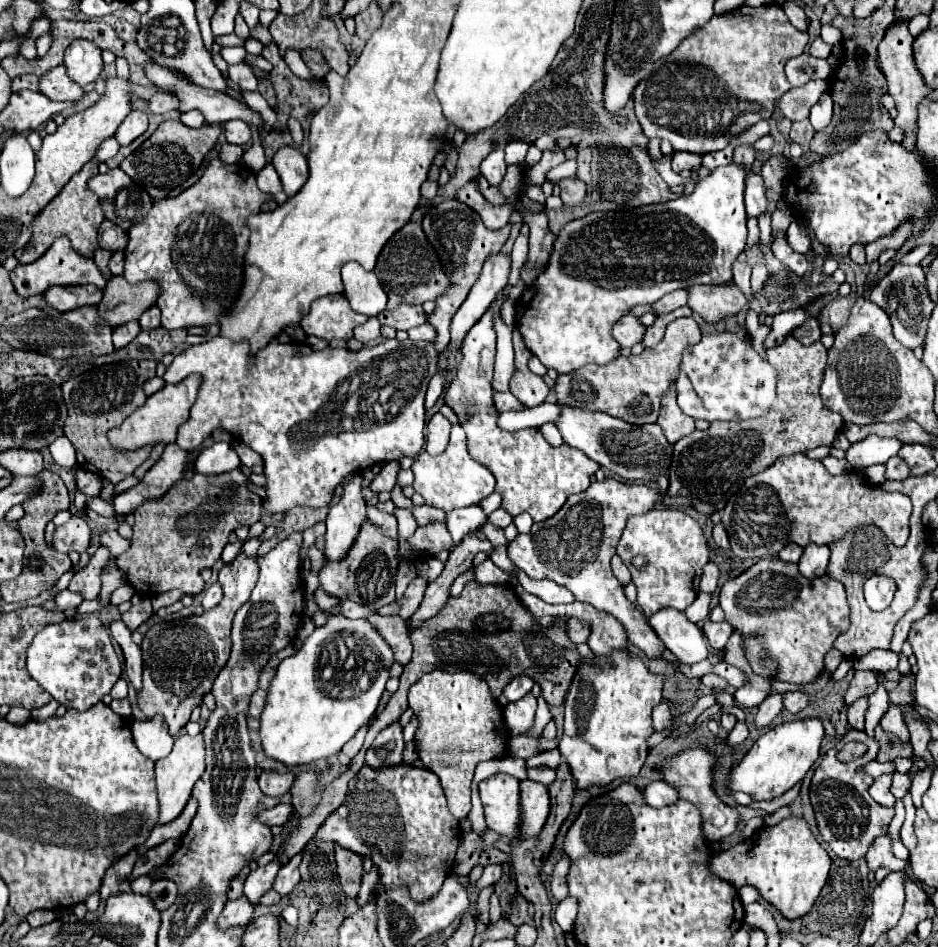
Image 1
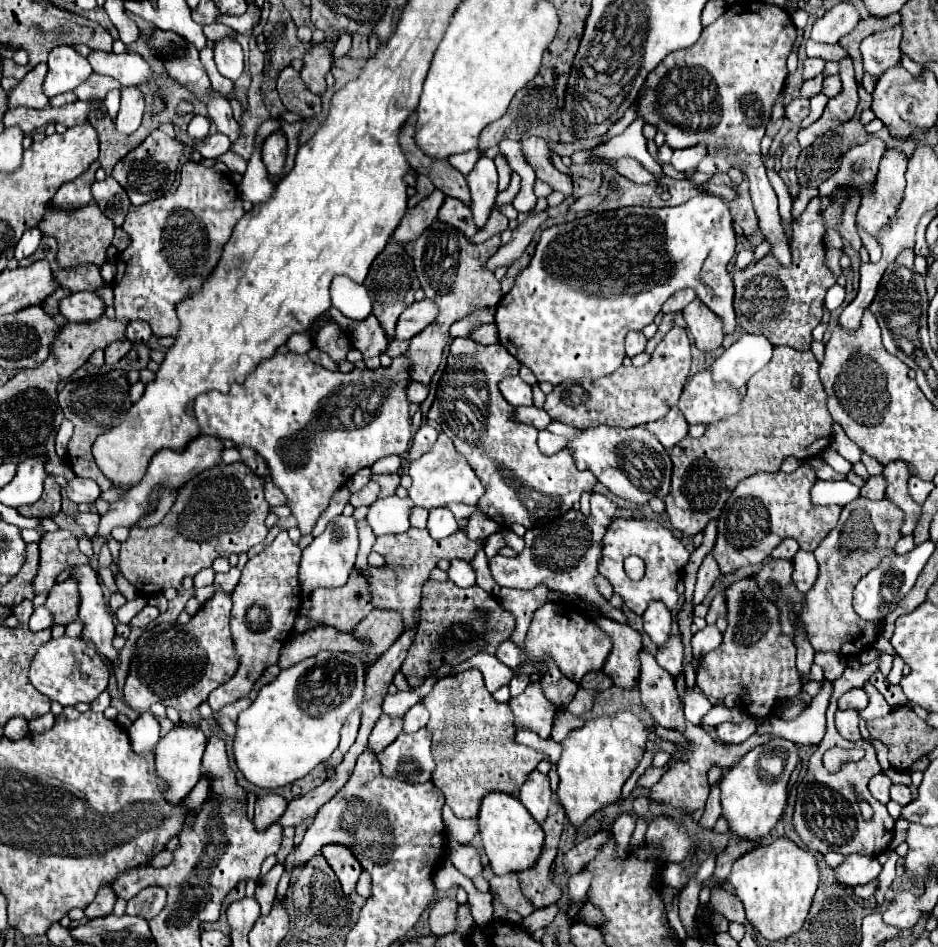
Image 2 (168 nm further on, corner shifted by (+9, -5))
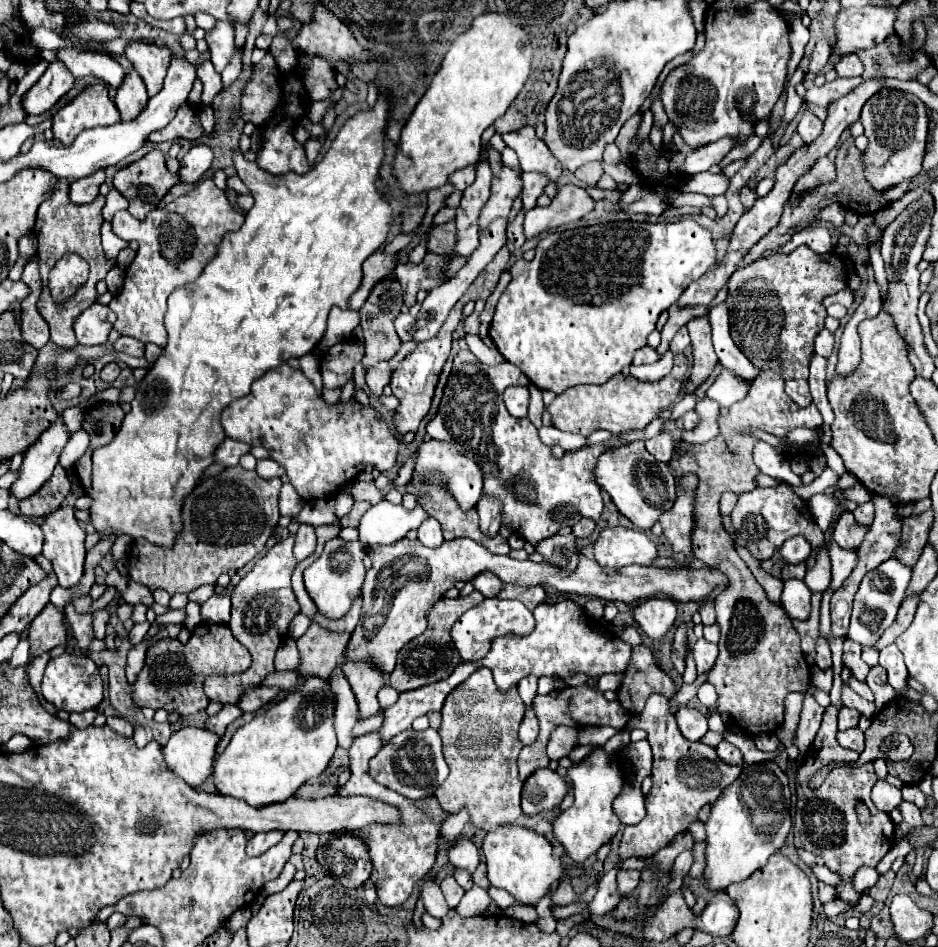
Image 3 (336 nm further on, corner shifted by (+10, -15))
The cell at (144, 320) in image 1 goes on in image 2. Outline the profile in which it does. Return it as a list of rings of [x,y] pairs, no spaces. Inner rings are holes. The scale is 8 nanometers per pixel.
[[[135,320],[135,322],[129,322],[127,324],[127,330],[125,330],[125,338],[133,344],[145,344],[151,340],[151,328],[147,322],[143,320]]]

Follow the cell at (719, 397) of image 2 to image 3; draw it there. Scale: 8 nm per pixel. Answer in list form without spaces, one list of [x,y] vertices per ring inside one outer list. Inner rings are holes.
[[[694,410],[688,412],[684,418],[678,420],[678,426],[684,428],[684,430],[694,430],[698,424],[700,424],[700,416],[698,416],[698,412],[694,412]]]

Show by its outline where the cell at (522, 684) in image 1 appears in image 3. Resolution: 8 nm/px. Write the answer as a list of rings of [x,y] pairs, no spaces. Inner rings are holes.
[[[526,676],[526,678],[520,680],[520,684],[518,684],[520,698],[522,698],[522,702],[524,702],[526,706],[530,706],[532,700],[534,700],[534,696],[536,696],[536,684],[538,684],[536,676]]]

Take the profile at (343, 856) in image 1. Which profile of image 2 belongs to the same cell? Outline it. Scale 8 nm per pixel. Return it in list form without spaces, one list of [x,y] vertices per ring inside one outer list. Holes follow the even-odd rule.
[[[329,844],[329,846],[321,848],[321,854],[325,856],[329,866],[337,874],[337,878],[343,886],[343,892],[351,894],[355,890],[355,884],[357,884],[361,872],[363,872],[363,866],[357,862],[357,858],[353,858],[353,852],[349,850],[349,846]]]

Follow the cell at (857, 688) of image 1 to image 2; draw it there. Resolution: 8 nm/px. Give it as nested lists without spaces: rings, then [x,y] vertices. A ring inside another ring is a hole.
[[[853,688],[839,698],[839,710],[863,710],[867,706],[867,694],[863,688]]]

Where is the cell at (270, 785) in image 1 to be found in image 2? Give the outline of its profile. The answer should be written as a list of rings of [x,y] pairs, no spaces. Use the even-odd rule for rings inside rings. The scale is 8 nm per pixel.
[[[267,794],[267,796],[259,796],[255,802],[255,818],[253,824],[257,830],[265,830],[271,824],[277,822],[277,818],[281,818],[281,814],[287,808],[287,800],[277,796],[277,794]]]

